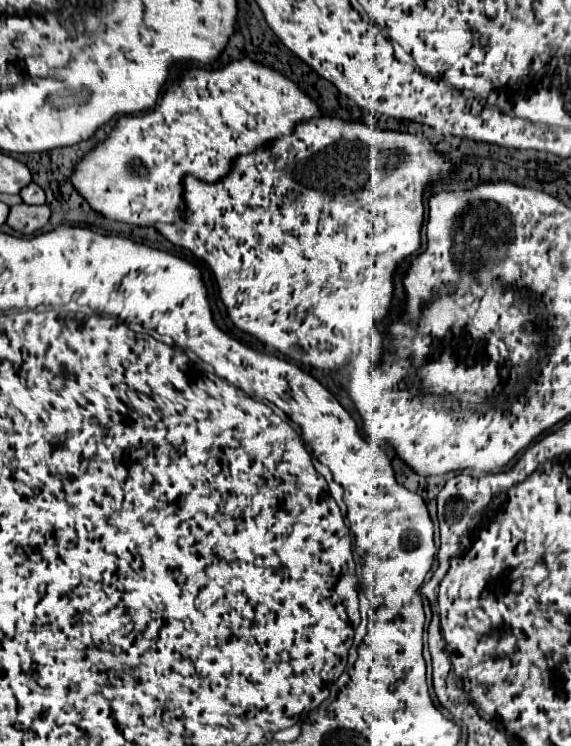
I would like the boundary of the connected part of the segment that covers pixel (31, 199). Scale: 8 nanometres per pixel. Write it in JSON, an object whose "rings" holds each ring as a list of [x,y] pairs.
{"rings":[[[30,183],[26,185],[22,191],[20,191],[20,197],[26,205],[44,205],[44,191],[36,185],[36,183]]]}

